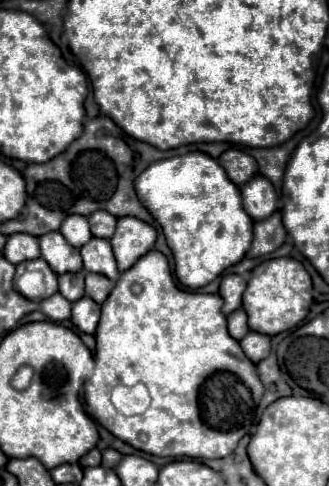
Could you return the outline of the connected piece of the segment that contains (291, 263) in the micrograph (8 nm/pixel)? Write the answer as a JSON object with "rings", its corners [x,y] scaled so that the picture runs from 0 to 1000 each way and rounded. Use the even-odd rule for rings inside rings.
{"rings":[[[894,531],[809,535],[766,556],[754,593],[736,613],[736,634],[754,646],[760,679],[839,691],[881,675],[900,675],[942,638],[948,626],[948,576],[924,547]]]}

